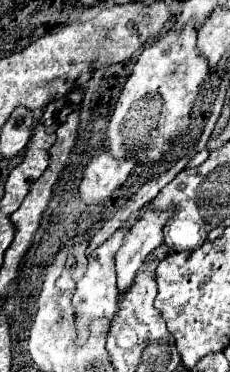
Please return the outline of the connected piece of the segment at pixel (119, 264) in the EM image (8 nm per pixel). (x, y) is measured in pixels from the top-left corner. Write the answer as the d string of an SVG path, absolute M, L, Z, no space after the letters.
M146 212L132 228L124 240L124 246L116 254L116 272L118 272L118 300L130 290L136 272L148 254L164 244L162 226L170 218L170 212Z

